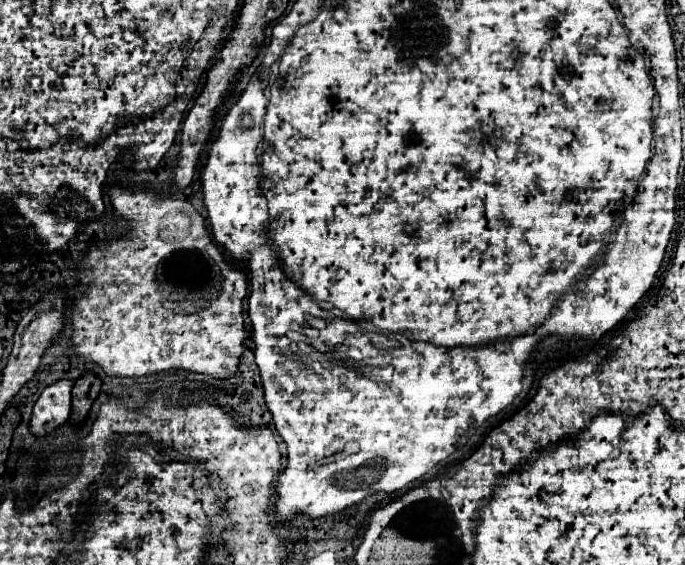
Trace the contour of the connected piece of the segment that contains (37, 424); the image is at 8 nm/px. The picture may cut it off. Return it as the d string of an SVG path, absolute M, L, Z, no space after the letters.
M59 380L43 390L33 406L33 416L29 422L33 436L47 436L67 422L71 412L71 388L73 382Z

